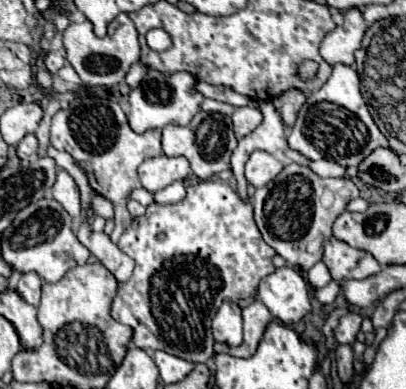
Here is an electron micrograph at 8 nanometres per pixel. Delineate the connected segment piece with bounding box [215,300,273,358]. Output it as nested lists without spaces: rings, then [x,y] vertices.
[[[255,300],[251,306],[243,308],[243,344],[239,348],[229,348],[227,344],[215,344],[215,354],[231,354],[239,358],[253,356],[271,320],[273,320],[271,312],[263,306],[263,302]]]

